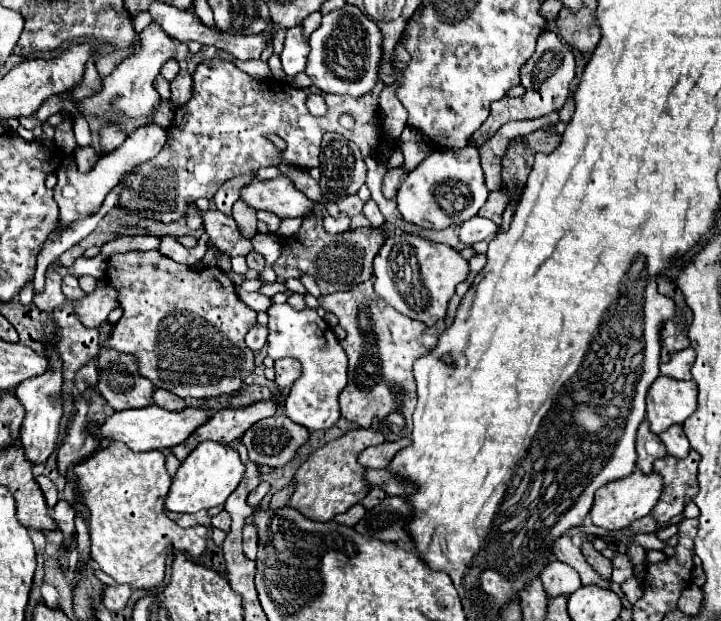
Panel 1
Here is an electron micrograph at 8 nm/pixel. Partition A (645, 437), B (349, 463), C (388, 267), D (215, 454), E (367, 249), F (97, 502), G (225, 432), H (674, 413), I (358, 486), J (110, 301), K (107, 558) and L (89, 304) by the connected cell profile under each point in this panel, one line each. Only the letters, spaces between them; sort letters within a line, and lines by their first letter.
A
B I
C
D
E
F K
G
H
J L

